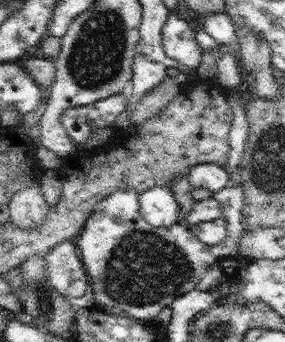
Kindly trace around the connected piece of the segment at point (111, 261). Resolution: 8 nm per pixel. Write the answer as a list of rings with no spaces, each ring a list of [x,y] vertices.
[[[227,186],[215,192],[215,197],[226,208],[226,222],[228,223],[228,236],[216,246],[203,243],[190,228],[183,227],[179,223],[171,227],[153,227],[140,214],[138,197],[134,189],[120,187],[109,197],[100,201],[86,219],[86,224],[75,238],[75,242],[80,250],[84,270],[90,277],[96,304],[108,305],[119,311],[123,310],[139,320],[147,321],[154,319],[163,308],[170,306],[174,299],[197,287],[204,273],[207,272],[207,268],[215,266],[219,259],[238,254],[238,247],[245,230],[242,224],[244,191],[242,186]]]

